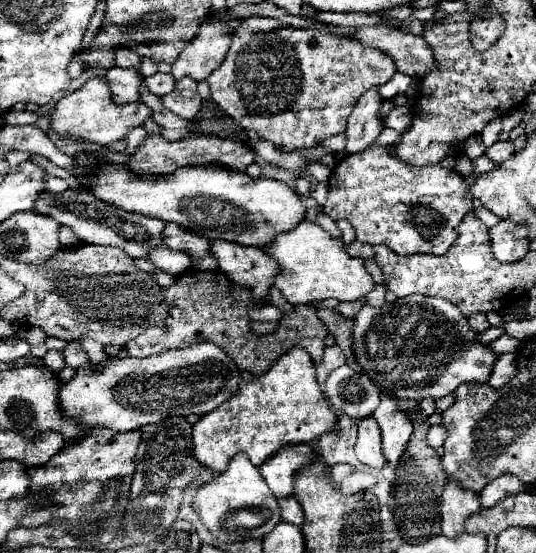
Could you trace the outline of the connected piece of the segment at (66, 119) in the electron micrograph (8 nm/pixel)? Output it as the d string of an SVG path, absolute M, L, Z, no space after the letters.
M96 76L90 78L80 90L66 94L56 102L54 114L52 114L52 130L58 136L78 136L84 142L92 142L98 146L106 146L116 140L124 140L132 128L142 126L148 118L152 118L150 106L144 102L132 102L132 104L116 104L110 94L110 86L106 86L104 78Z

